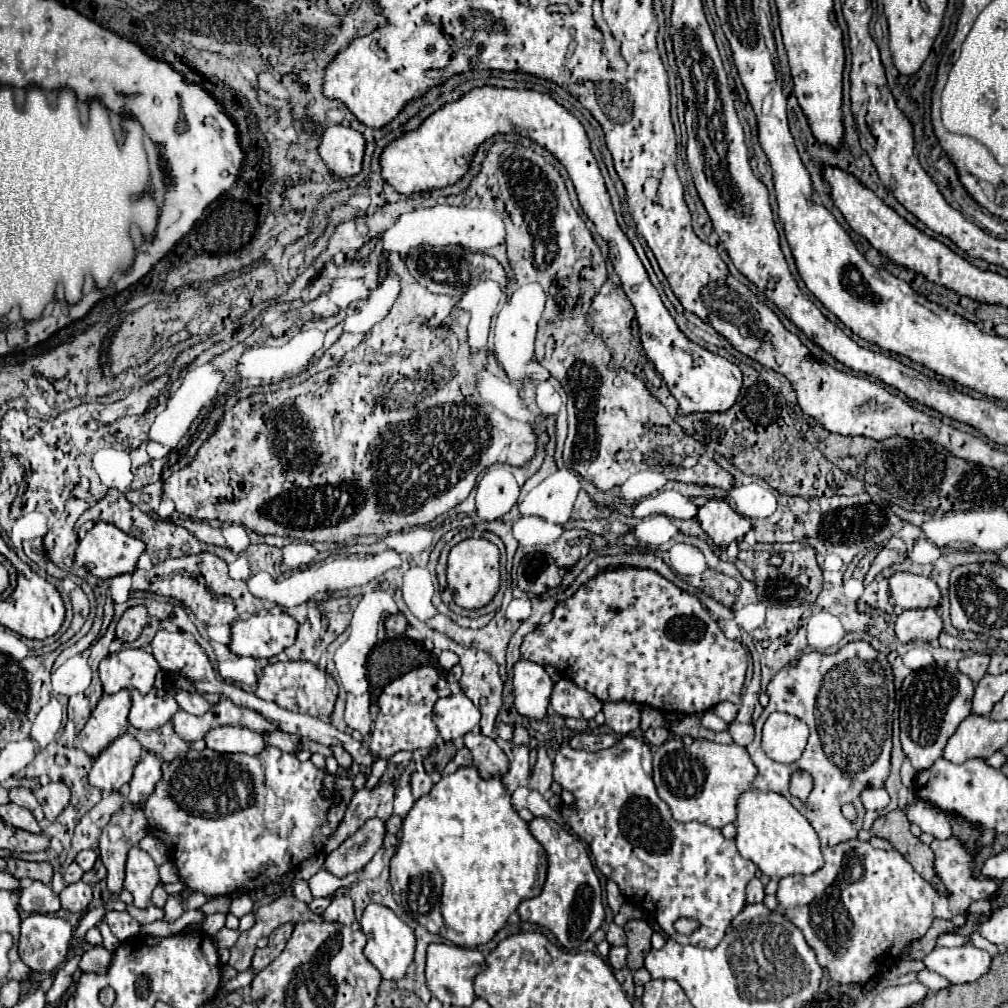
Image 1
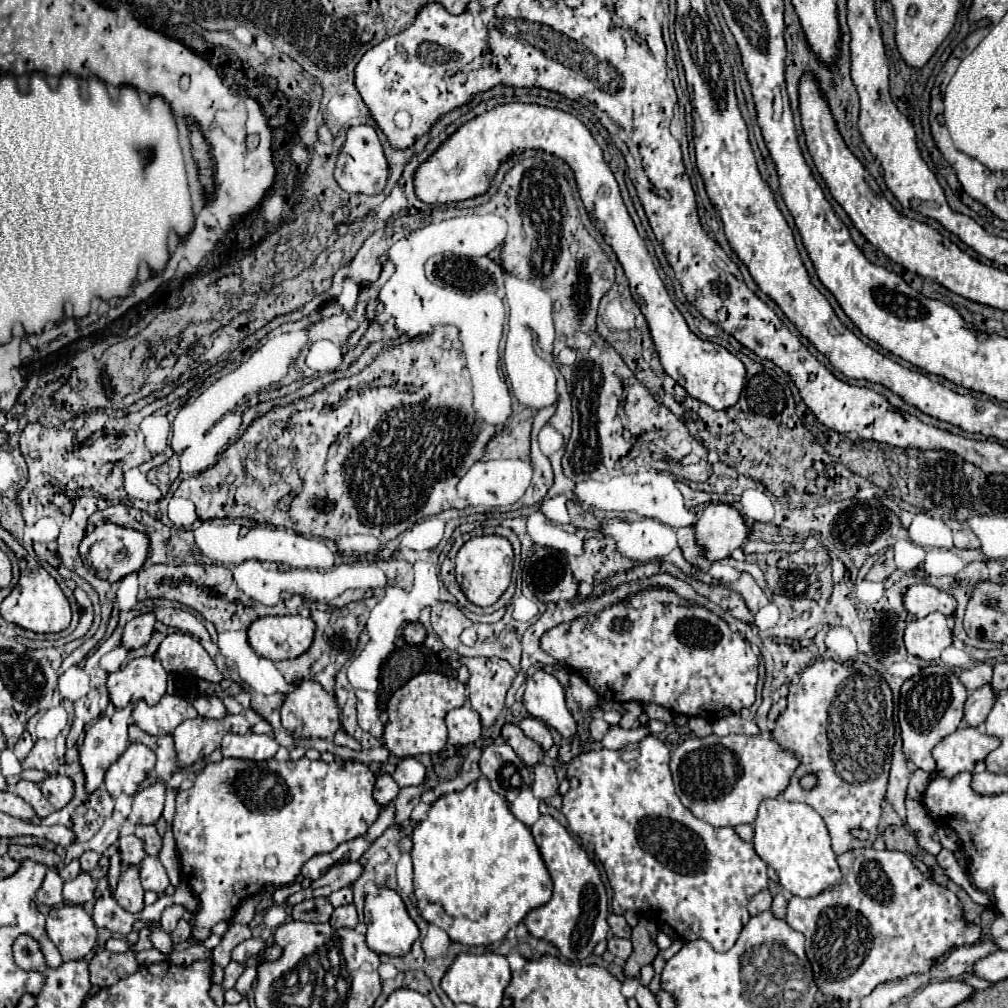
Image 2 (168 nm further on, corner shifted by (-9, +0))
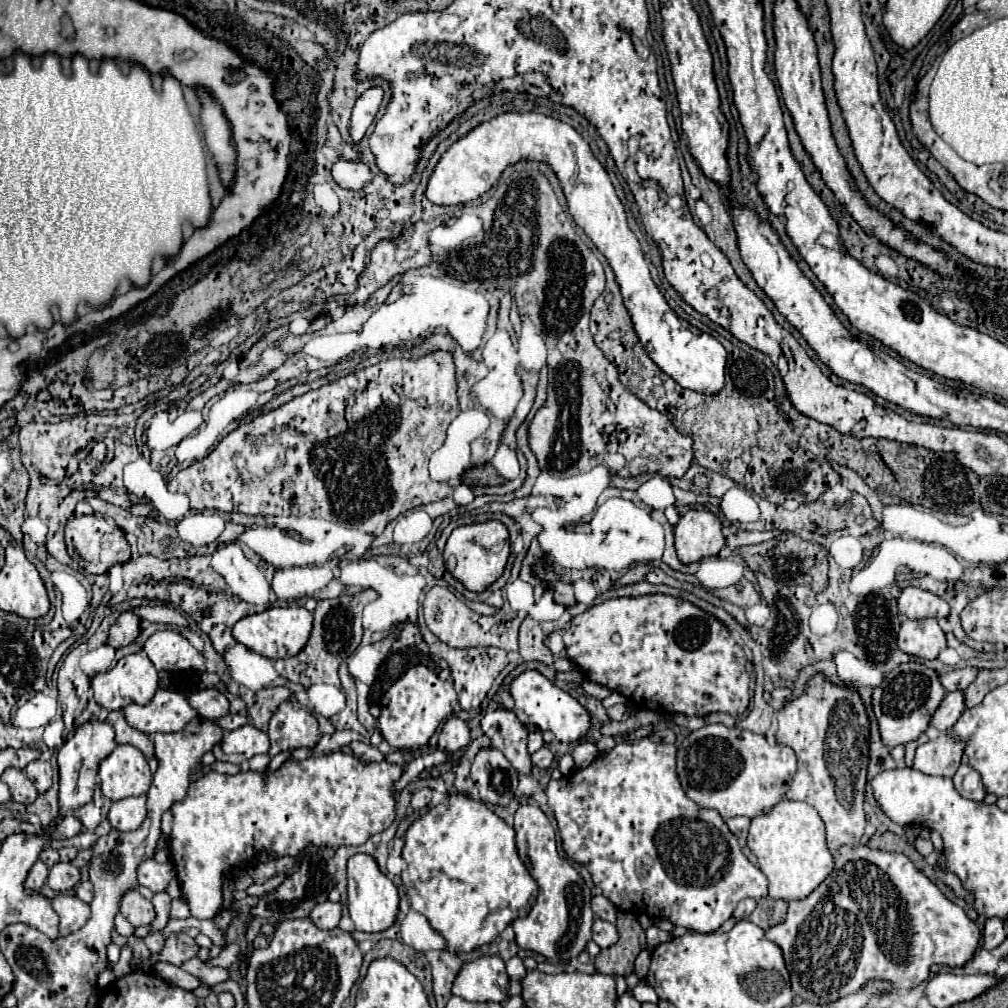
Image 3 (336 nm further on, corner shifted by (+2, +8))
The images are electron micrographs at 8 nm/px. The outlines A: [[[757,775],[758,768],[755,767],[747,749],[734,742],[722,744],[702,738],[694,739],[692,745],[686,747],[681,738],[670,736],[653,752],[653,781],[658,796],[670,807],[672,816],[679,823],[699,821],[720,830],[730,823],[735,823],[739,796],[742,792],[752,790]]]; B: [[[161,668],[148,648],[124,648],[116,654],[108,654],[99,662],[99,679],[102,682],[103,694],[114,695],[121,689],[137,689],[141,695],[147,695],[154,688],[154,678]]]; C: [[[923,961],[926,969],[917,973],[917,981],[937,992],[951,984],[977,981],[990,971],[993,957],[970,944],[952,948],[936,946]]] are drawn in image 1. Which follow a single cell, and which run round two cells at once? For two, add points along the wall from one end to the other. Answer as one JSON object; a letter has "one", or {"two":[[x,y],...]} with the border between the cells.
{"A":"one","B":"one","C":{"two":[[925,969],[940,974],[950,984]]}}

